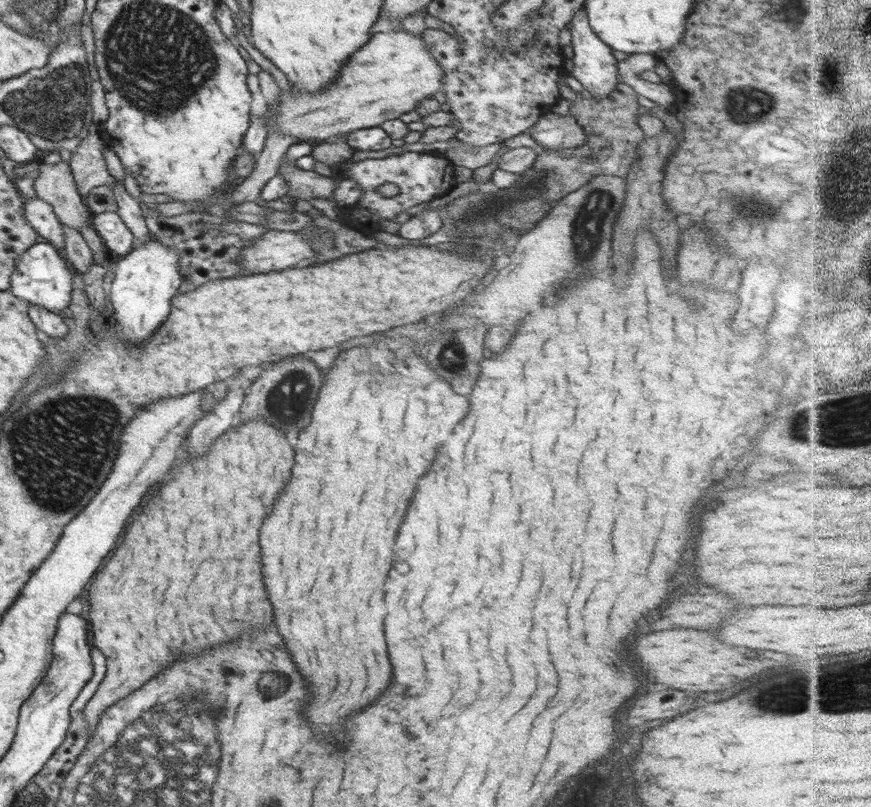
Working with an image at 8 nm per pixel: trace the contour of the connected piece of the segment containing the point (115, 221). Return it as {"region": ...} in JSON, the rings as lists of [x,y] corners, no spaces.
{"region":[[[93,214],[92,227],[102,238],[113,258],[124,257],[134,250],[136,240],[117,214]]]}

